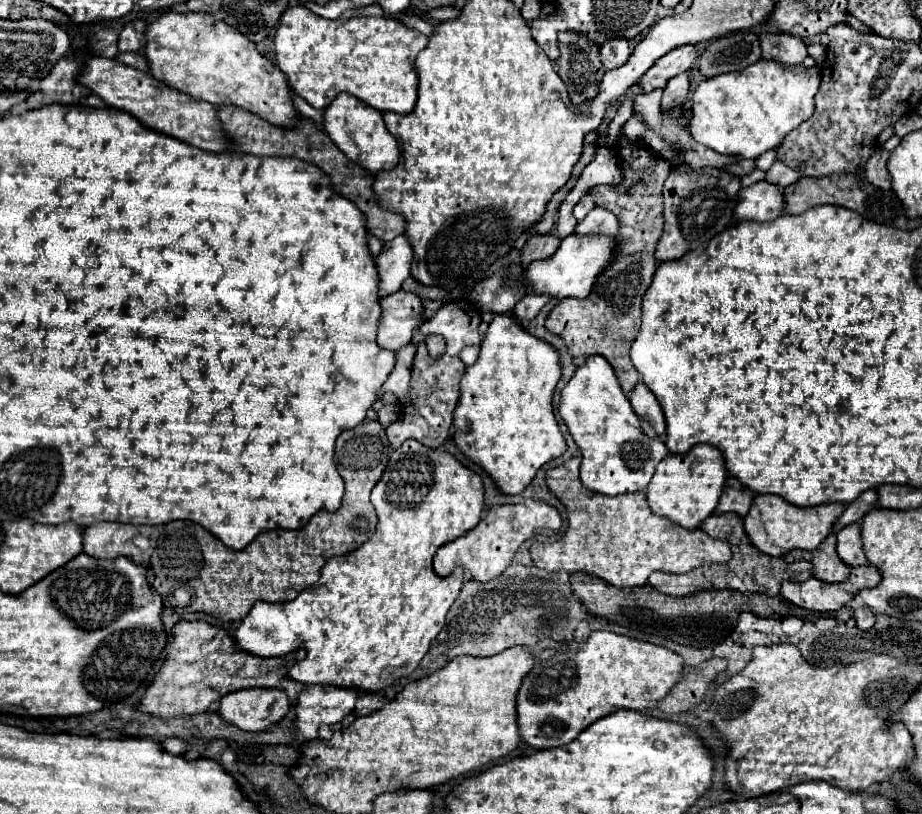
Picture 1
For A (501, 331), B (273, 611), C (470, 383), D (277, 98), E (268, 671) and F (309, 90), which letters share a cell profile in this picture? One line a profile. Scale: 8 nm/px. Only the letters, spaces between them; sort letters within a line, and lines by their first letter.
A C
B
D
E
F

